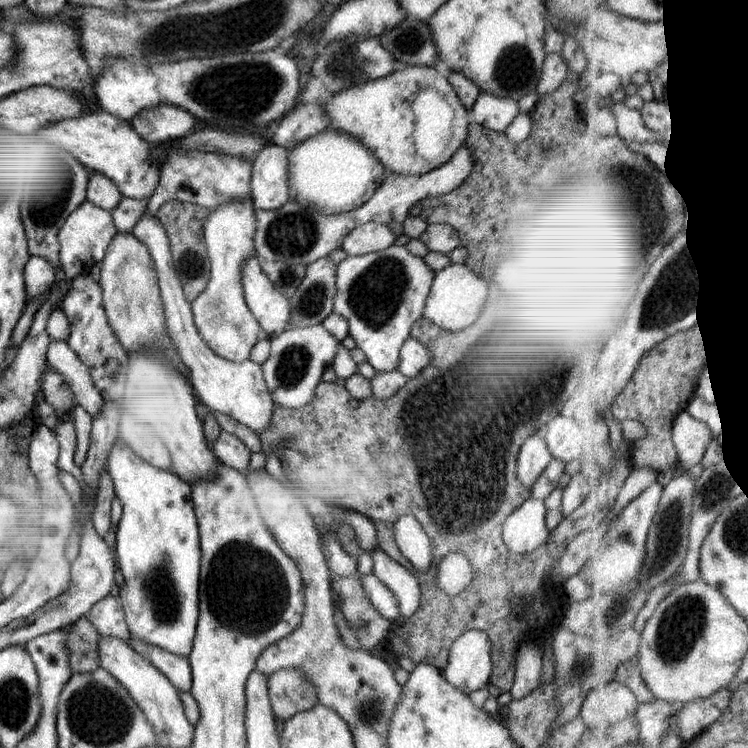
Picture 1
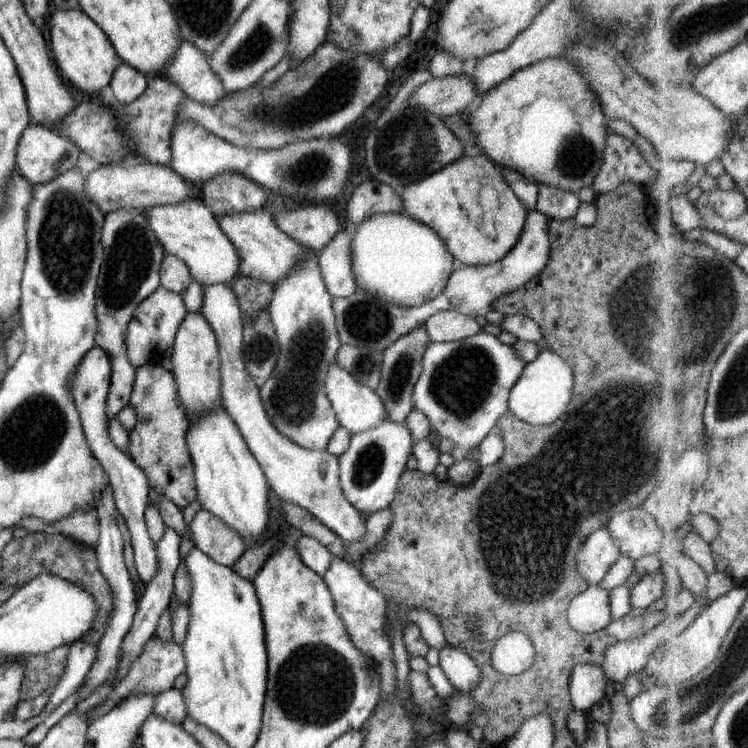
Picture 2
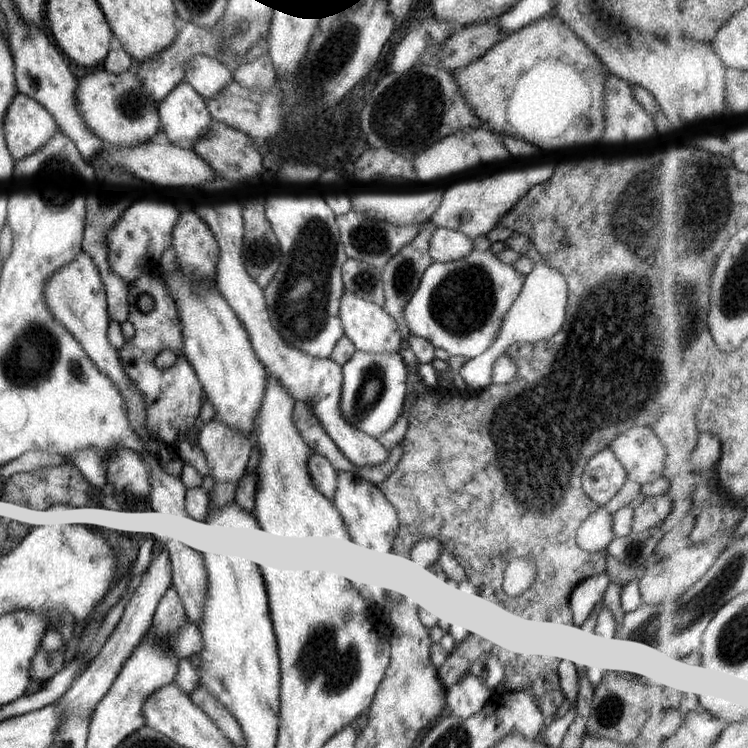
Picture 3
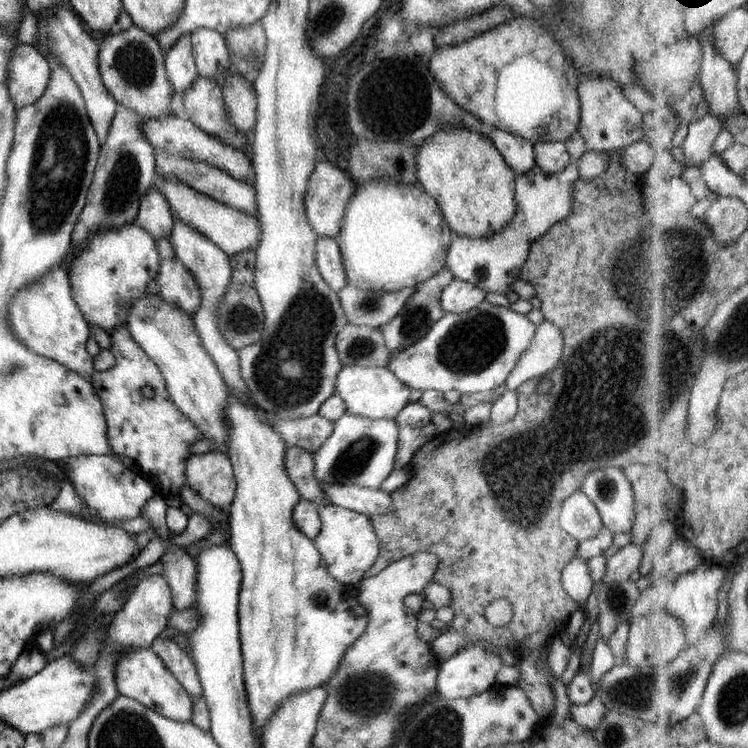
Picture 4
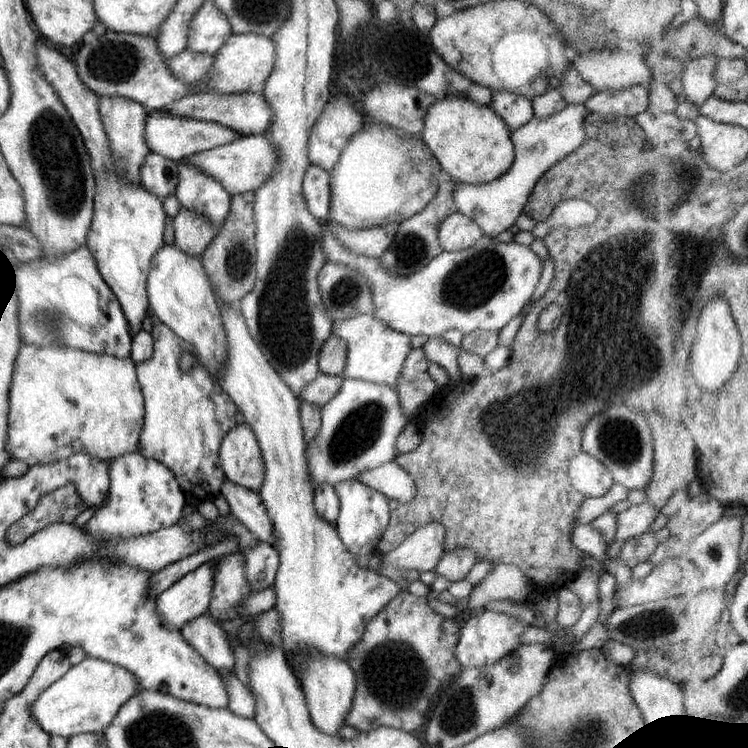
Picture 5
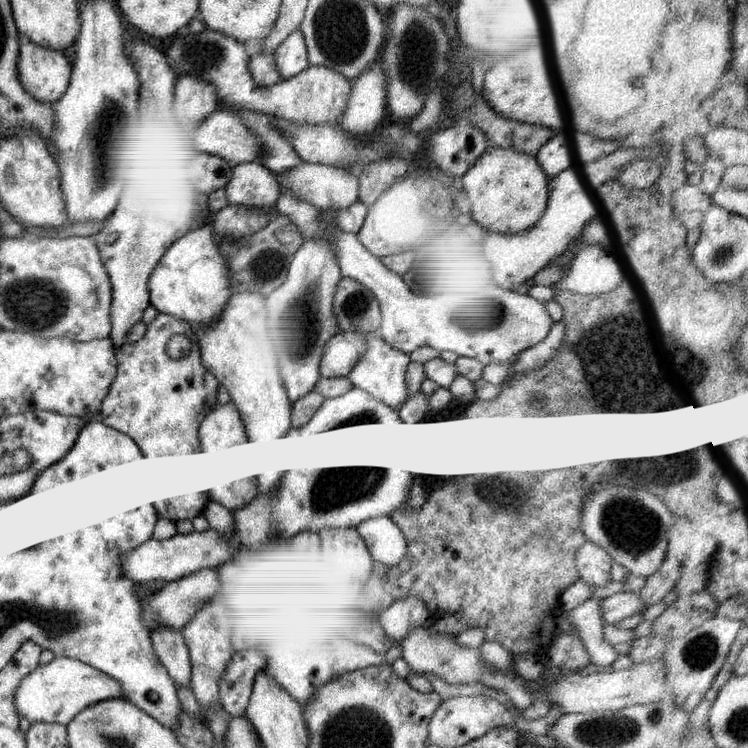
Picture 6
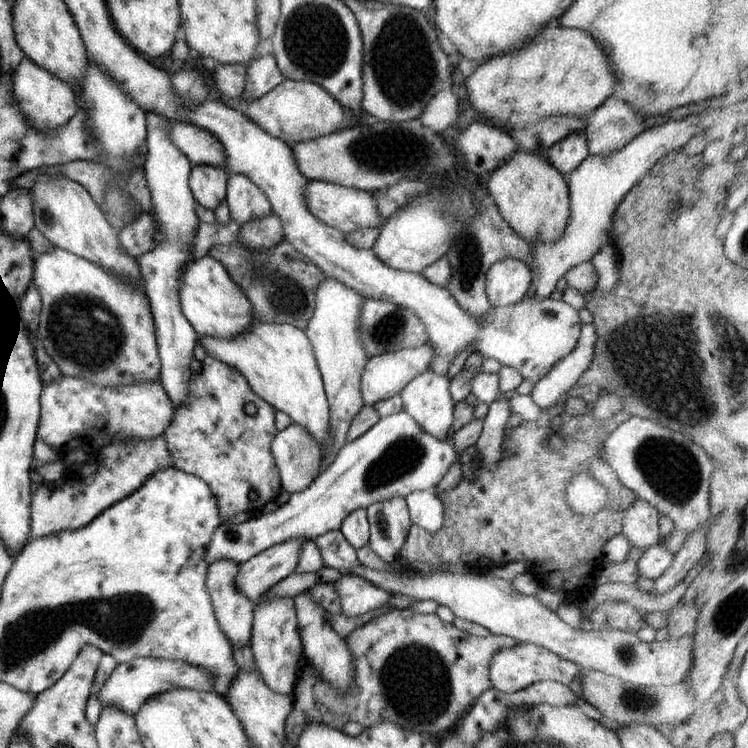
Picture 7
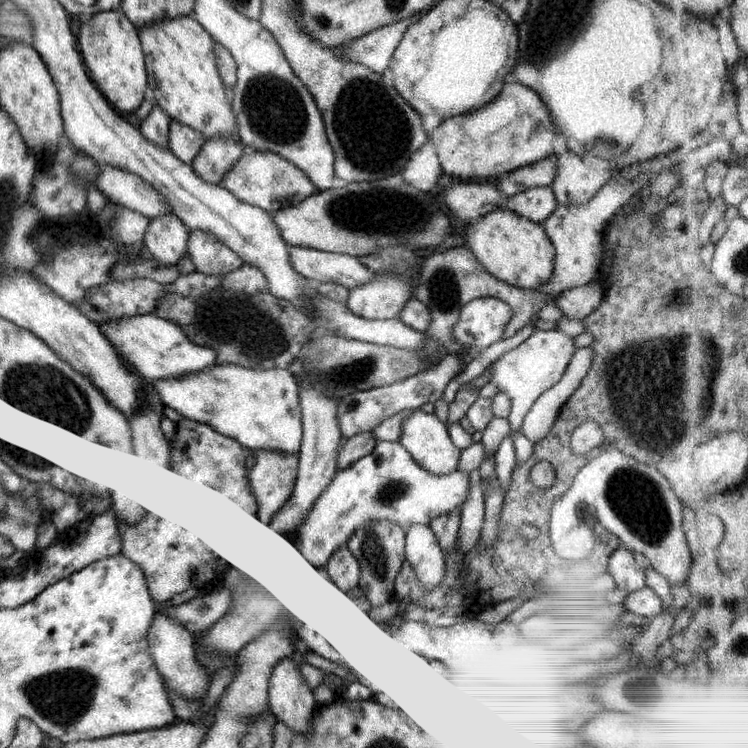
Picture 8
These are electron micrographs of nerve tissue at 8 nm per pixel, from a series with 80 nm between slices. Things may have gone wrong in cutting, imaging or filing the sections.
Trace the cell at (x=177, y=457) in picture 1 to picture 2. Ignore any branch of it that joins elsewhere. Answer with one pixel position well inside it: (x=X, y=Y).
(x=229, y=482)

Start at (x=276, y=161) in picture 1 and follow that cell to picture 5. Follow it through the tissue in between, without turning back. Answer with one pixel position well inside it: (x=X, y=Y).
(x=315, y=186)

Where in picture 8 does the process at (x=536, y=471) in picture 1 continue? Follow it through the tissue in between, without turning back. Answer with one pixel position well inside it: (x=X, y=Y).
(x=627, y=573)

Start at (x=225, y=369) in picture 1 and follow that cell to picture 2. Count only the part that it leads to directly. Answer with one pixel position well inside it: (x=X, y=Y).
(x=307, y=478)

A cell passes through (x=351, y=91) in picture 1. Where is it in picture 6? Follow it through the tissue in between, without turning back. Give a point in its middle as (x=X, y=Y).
(x=506, y=196)

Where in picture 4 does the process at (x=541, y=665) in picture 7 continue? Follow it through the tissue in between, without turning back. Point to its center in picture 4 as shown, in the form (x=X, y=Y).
(x=472, y=670)

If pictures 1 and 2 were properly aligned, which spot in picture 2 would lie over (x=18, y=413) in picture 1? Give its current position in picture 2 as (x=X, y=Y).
(x=85, y=509)

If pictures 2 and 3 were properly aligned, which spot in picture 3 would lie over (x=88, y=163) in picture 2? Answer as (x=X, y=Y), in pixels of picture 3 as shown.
(x=80, y=137)

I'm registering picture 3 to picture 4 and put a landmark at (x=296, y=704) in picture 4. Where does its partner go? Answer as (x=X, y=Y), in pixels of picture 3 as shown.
(x=333, y=734)

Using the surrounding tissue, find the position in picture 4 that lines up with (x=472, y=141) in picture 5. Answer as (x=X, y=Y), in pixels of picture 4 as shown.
(x=475, y=190)

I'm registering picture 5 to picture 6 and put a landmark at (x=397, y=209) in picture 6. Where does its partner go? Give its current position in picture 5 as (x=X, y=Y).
(x=360, y=176)

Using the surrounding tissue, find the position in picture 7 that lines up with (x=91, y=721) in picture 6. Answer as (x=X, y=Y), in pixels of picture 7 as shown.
(x=159, y=712)

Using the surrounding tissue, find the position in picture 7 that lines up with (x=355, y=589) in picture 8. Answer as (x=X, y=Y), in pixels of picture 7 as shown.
(x=363, y=549)

